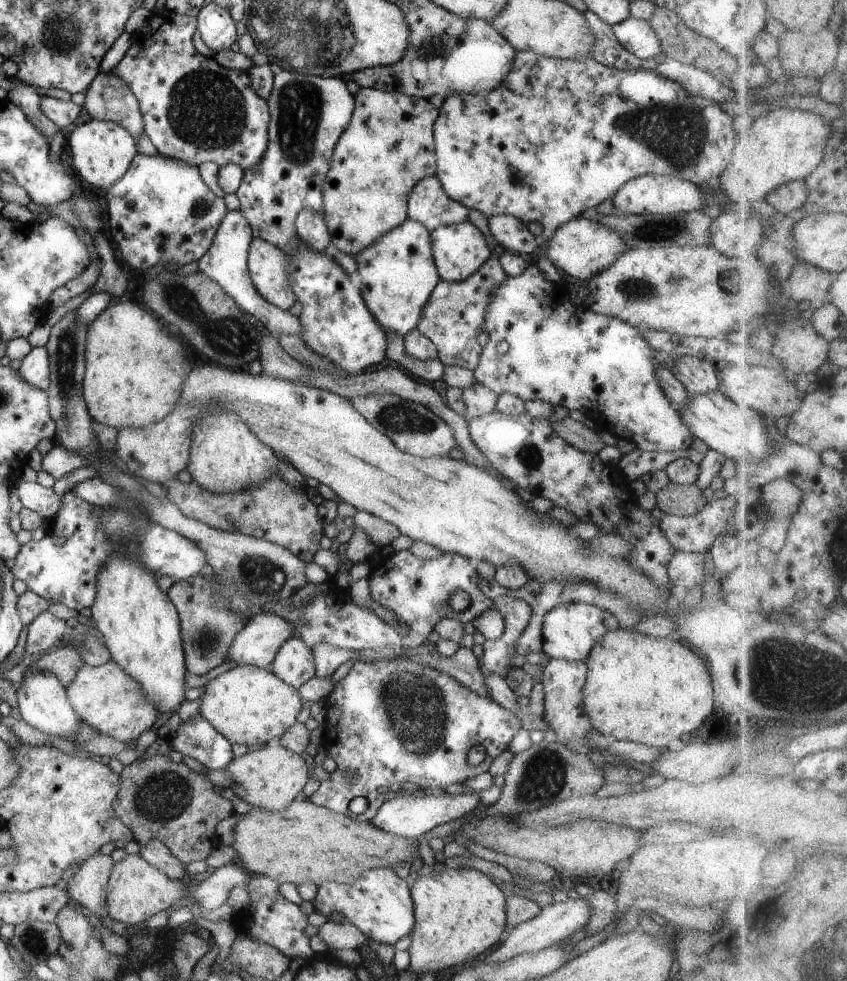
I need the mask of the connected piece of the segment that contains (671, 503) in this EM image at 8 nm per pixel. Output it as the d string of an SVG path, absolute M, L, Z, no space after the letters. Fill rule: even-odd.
M668 483L656 494L657 507L666 515L687 517L699 513L709 493L702 492L694 485Z

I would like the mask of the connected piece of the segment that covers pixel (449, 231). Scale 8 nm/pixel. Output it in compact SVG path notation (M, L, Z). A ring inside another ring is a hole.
M469 220L458 224L444 225L431 231L433 259L443 281L460 282L472 276L485 260L494 256L482 231Z

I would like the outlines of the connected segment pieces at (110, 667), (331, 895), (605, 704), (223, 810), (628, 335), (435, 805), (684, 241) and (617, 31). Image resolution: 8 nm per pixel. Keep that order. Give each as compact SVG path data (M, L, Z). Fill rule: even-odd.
M112 660L99 667L81 667L76 678L66 687L66 692L82 722L119 741L136 740L142 732L151 729L160 716L159 708L146 698L141 684Z
M387 869L367 870L352 884L323 882L318 885L316 898L312 901L314 911L326 915L328 920L338 912L346 916L346 922L356 925L362 934L376 942L392 944L412 932L414 928L413 900L406 881L394 871Z
M618 627L597 640L584 661L588 672L582 689L583 705L594 730L609 739L666 749L671 740L688 737L712 714L712 678L704 660L686 644L670 640L670 636L652 637Z
M154 755L152 758L128 765L120 774L119 796L113 807L116 816L133 834L134 840L144 846L150 839L160 841L166 848L184 864L193 860L206 860L207 856L220 843L216 835L216 824L222 819L234 814L230 794L219 792L208 776L190 769L180 762L176 756Z
M528 265L524 272L518 276L507 277L506 280L491 296L491 302L487 306L487 315L484 324L483 349L479 356L478 366L473 370L475 379L478 383L482 383L486 388L489 388L497 395L510 393L520 397L523 401L527 400L542 400L548 404L557 407L566 407L568 410L580 410L590 420L598 431L609 432L618 439L626 439L633 441L636 448L651 453L674 452L674 450L688 450L694 446L694 438L691 435L690 429L683 423L677 409L671 404L670 399L666 396L664 389L660 386L659 380L655 377L655 372L660 367L668 367L672 372L678 357L671 357L668 353L654 350L646 340L639 335L641 330L624 322L623 320L606 316L602 313L592 312L582 302L574 303L565 287L555 284L542 276L537 266ZM498 342L508 342L508 350L501 354L496 350Z
M470 791L459 795L451 795L444 793L438 796L424 795L404 795L399 793L398 795L389 795L384 800L384 803L380 805L378 812L373 816L371 823L386 832L393 835L405 836L409 839L418 839L426 834L432 828L440 824L446 824L446 822L452 822L452 820L458 820L471 813L480 805L479 792Z
M587 208L581 212L579 218L596 220L605 226L616 229L632 249L657 249L668 247L697 247L711 244L711 225L713 220L702 209L679 212L671 215L633 215L620 213L613 208L608 216L598 214L595 208Z
M630 16L611 27L618 42L640 60L662 54L660 39L648 21Z

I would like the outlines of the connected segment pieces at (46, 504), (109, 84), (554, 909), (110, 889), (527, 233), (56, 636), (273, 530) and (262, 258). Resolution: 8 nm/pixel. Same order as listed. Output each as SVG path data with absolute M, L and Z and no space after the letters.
M19 478L13 483L13 490L18 492L24 507L39 514L47 523L63 507L63 496L39 483L27 483Z
M114 71L94 77L85 90L83 107L92 119L120 124L136 139L143 132L138 99Z
M568 897L565 903L555 902L552 905L541 909L540 914L520 923L512 929L508 938L499 944L498 948L490 955L486 960L490 963L503 963L507 960L513 959L519 954L526 953L530 950L539 951L543 948L549 947L551 944L557 943L566 939L568 936L574 934L580 928L586 927L589 922L589 916L591 915L592 901L584 898L578 898L573 900Z
M129 854L113 864L107 884L107 907L110 920L126 924L142 924L147 918L168 910L187 894L182 879L171 879L140 855Z
M512 215L488 217L489 229L497 244L514 254L538 254L540 238L535 236L528 225Z
M44 611L28 625L25 656L52 649L68 630L66 621Z
M272 475L258 488L244 489L239 493L232 493L229 495L217 495L216 493L208 492L194 480L183 483L177 478L166 484L164 490L167 493L167 498L170 499L180 509L180 512L189 519L200 521L219 531L242 533L243 535L272 541L292 551L305 563L314 562L314 554L316 554L320 538L323 536L322 528L324 528L324 524L328 520L328 515L308 499L308 489L293 489L277 475Z
M255 238L249 246L247 265L254 288L270 304L288 310L296 295L289 283L289 256L276 245Z

